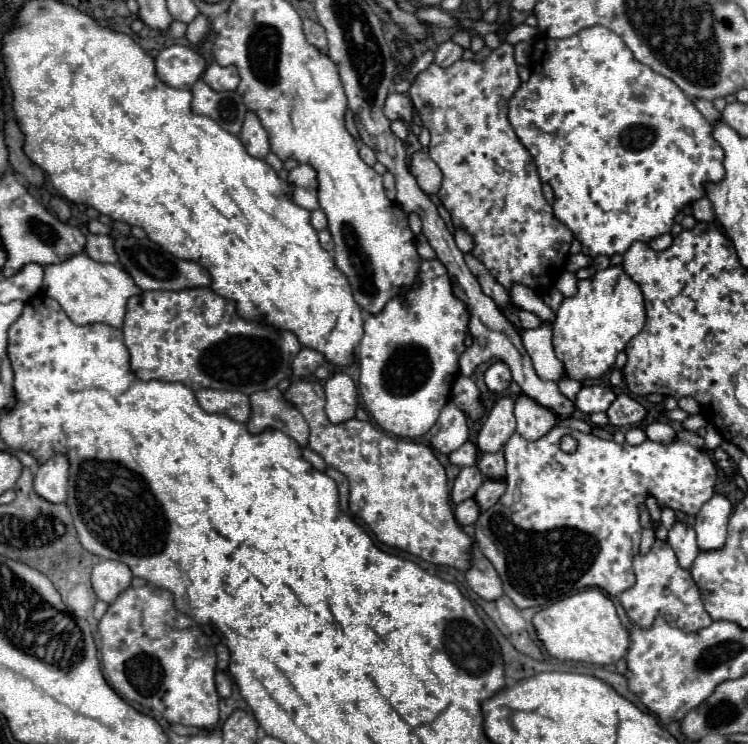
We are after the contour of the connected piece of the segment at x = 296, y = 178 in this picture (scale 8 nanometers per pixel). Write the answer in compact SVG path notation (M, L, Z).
M299 164L289 172L289 182L295 184L293 202L305 210L317 210L317 172L309 164Z

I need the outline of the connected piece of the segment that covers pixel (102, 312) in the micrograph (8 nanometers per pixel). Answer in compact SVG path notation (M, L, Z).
M79 252L59 264L45 266L43 290L47 296L51 296L59 302L59 306L65 310L65 314L75 324L103 322L103 324L109 324L115 328L123 326L127 300L133 294L141 292L125 270L121 270L119 266L113 266L113 264L95 262L85 252Z

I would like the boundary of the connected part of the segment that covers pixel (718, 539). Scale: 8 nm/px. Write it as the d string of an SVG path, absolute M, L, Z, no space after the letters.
M715 494L697 514L695 532L701 550L715 550L725 544L727 520L731 514L731 502L723 494Z

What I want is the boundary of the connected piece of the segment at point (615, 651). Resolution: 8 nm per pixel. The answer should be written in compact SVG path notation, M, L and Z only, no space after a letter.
M587 588L577 594L565 596L549 608L539 610L533 618L533 624L539 640L545 644L545 650L559 660L589 662L599 666L615 664L625 656L631 642L627 628L617 616L615 604L605 592L597 588Z

